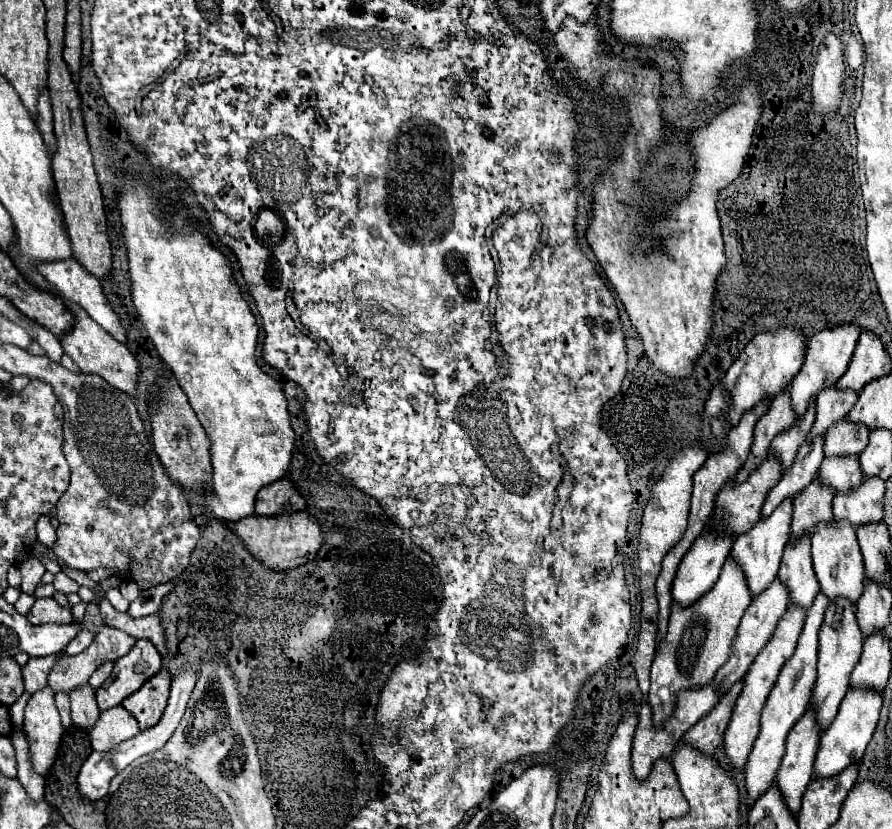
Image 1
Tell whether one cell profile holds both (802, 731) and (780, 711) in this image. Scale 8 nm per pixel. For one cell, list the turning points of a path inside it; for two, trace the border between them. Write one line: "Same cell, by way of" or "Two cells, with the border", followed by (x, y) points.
Two cells, with the border (774, 785), (774, 775), (777, 773), (778, 765), (785, 755), (789, 732), (791, 732), (793, 726), (807, 710)

